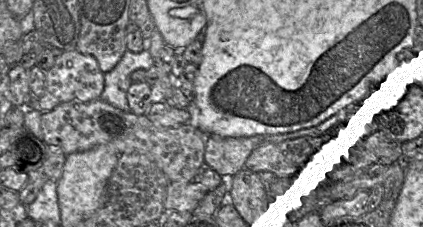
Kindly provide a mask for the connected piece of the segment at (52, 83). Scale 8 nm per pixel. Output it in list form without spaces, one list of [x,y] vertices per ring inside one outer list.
[[[74,49],[63,51],[55,58],[54,66],[46,73],[45,92],[39,98],[42,112],[52,111],[59,105],[71,101],[89,103],[100,99],[105,87],[105,74],[93,56]]]

